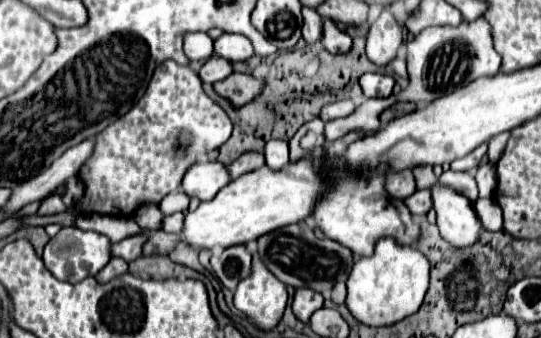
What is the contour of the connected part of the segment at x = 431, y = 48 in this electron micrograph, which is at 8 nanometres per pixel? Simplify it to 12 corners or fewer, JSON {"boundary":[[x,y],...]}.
{"boundary":[[484,18],[406,42],[398,100],[432,102],[500,72]]}

